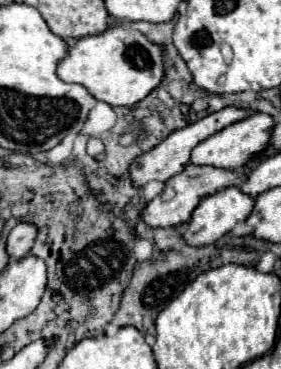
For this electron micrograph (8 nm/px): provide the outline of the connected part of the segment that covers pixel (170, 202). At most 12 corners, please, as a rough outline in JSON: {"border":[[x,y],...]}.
{"border":[[187,165],[145,205],[153,229],[187,223],[201,199],[245,173]]}

